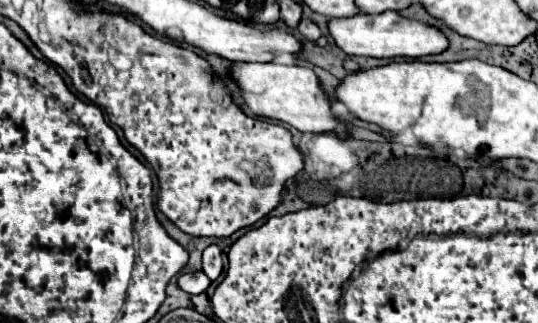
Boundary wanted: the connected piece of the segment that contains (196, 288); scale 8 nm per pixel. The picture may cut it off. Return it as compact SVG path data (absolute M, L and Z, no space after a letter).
M190 272L178 278L178 286L188 294L202 294L210 286L210 280L204 272Z

